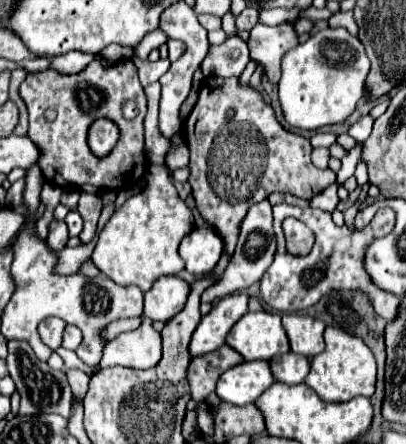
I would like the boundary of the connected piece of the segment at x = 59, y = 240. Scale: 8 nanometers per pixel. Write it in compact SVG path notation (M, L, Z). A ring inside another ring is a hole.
M52 221L50 223L50 233L48 233L48 245L54 251L60 251L68 241L68 227L64 221Z

